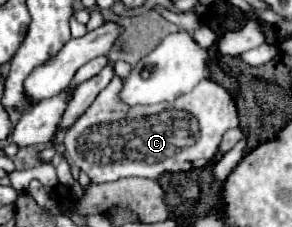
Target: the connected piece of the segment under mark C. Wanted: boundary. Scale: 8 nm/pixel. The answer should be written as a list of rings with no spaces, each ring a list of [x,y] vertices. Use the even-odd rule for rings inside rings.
[[[114,76],[64,136],[68,156],[92,184],[130,176],[160,178],[164,172],[202,168],[218,152],[226,130],[238,128],[232,96],[212,80],[202,80],[190,94],[158,106],[122,106],[118,102],[120,88],[122,80]]]

